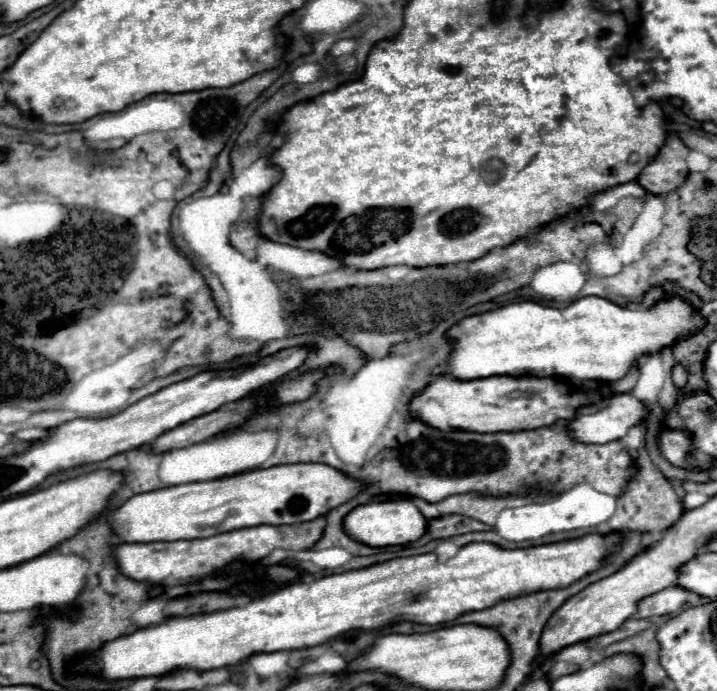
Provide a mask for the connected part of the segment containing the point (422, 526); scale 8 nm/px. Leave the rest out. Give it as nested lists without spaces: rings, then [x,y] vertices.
[[[401,498],[383,502],[373,500],[354,508],[344,518],[344,530],[348,532],[348,528],[350,528],[350,536],[356,538],[358,542],[382,548],[382,546],[398,546],[398,544],[416,542],[418,538],[424,536],[424,532],[428,528],[428,520],[422,516],[422,512],[410,500]]]

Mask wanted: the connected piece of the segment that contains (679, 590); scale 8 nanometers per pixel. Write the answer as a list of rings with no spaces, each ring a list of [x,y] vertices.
[[[670,586],[666,590],[660,590],[648,598],[644,598],[638,606],[638,618],[652,618],[652,616],[664,616],[674,614],[682,610],[694,592],[682,588],[682,586]]]

